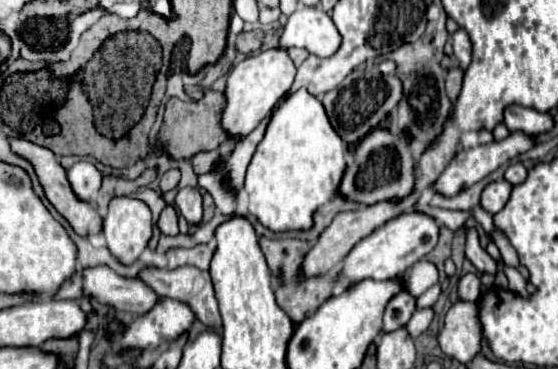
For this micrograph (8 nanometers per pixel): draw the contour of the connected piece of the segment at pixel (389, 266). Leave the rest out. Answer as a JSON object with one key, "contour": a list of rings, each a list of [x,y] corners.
{"contour":[[[419,212],[399,214],[397,218],[375,228],[369,236],[365,236],[361,242],[357,242],[351,248],[339,270],[339,280],[341,282],[347,280],[351,286],[355,286],[367,278],[373,280],[401,278],[407,272],[407,268],[411,268],[417,260],[425,258],[435,248],[437,236],[439,236],[439,226],[433,218]]]}

